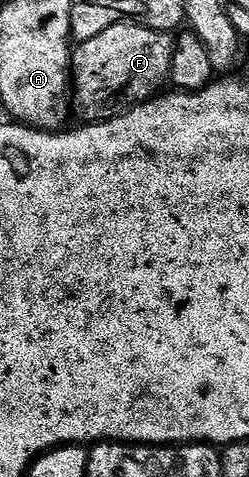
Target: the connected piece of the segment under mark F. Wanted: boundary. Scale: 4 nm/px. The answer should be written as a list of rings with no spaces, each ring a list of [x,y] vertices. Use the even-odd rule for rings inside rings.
[[[120,22],[109,26],[109,30],[101,30],[93,38],[82,41],[74,49],[69,61],[69,104],[83,122],[112,120],[127,109],[152,99],[160,91],[164,83],[168,83],[171,74],[171,54],[173,40],[166,31],[158,28],[146,28],[138,22]]]

